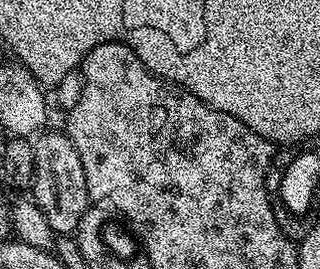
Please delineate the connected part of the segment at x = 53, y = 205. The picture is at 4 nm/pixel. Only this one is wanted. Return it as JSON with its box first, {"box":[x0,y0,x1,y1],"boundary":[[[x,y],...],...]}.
{"box":[29,131,92,234],"boundary":[[[44,131],[34,141],[35,173],[29,189],[30,199],[49,218],[49,226],[56,234],[63,232],[78,233],[81,218],[92,203],[91,195],[85,186],[85,170],[81,170],[81,154],[77,154],[77,146],[67,137],[66,131]]]}

